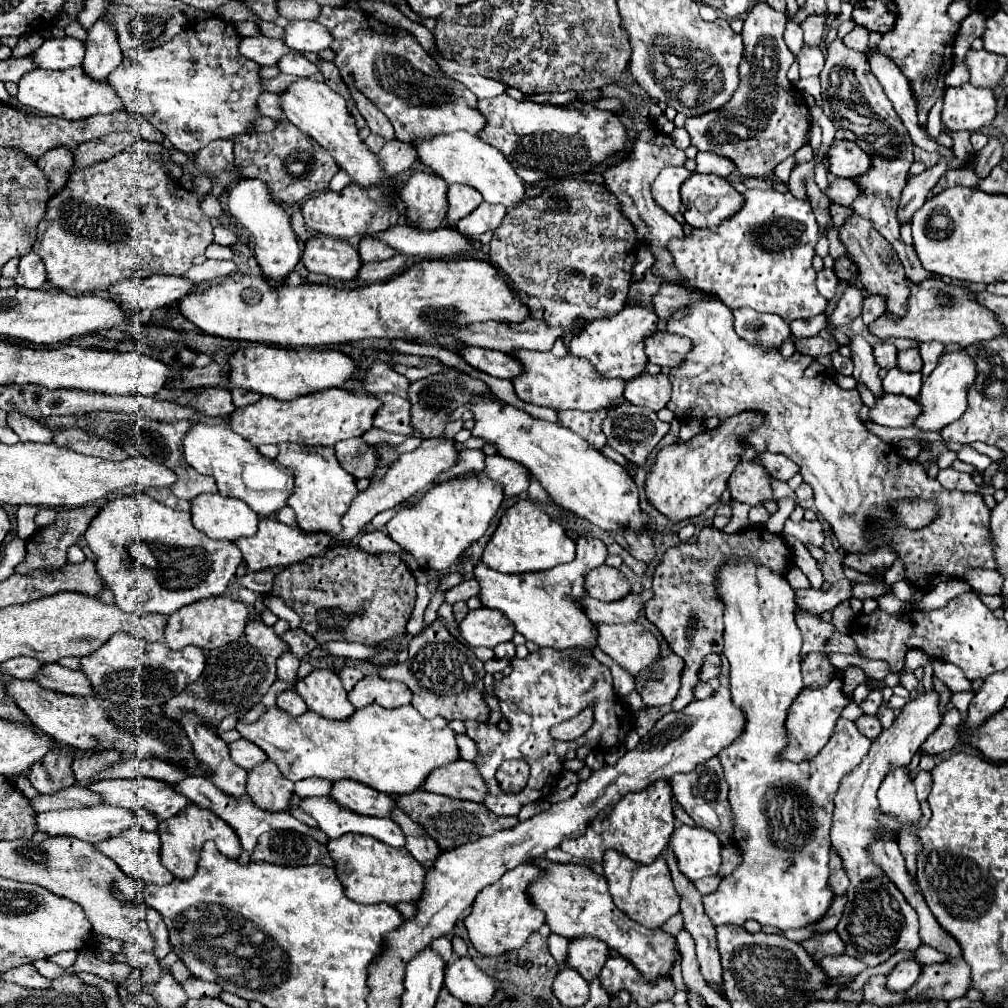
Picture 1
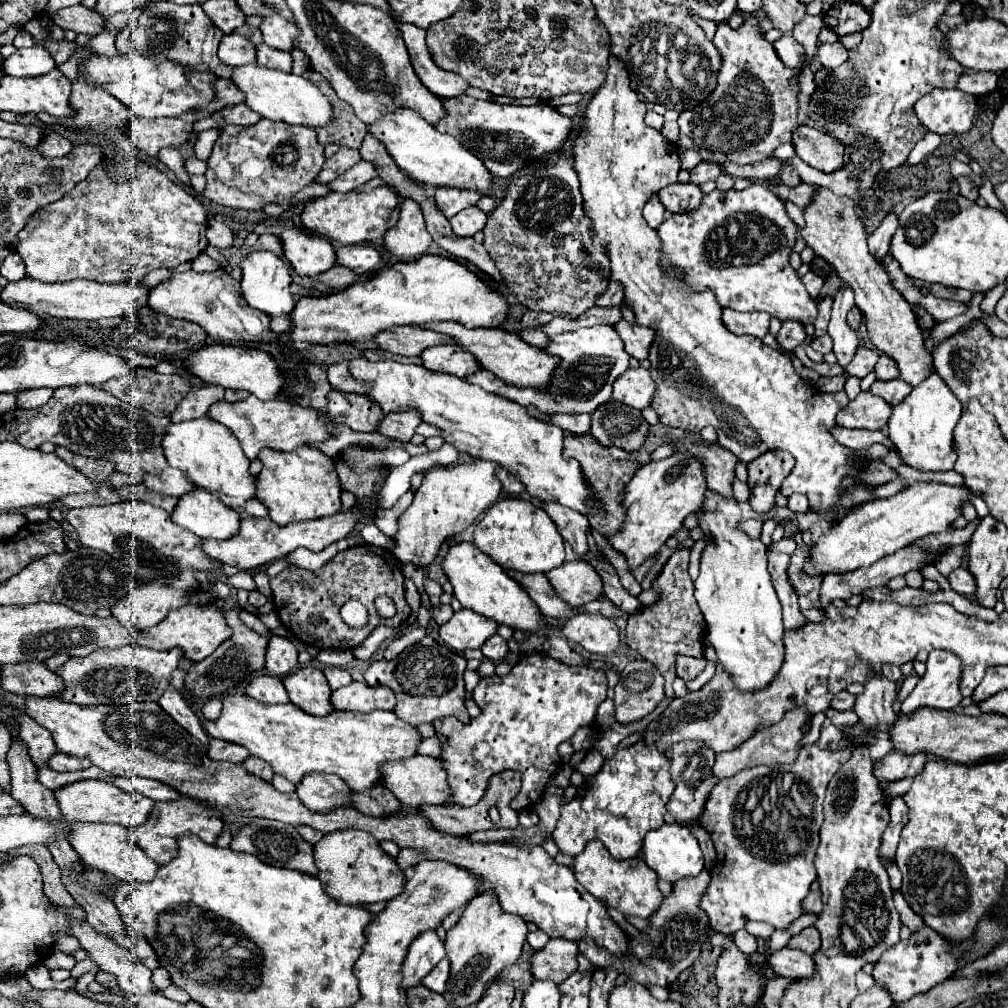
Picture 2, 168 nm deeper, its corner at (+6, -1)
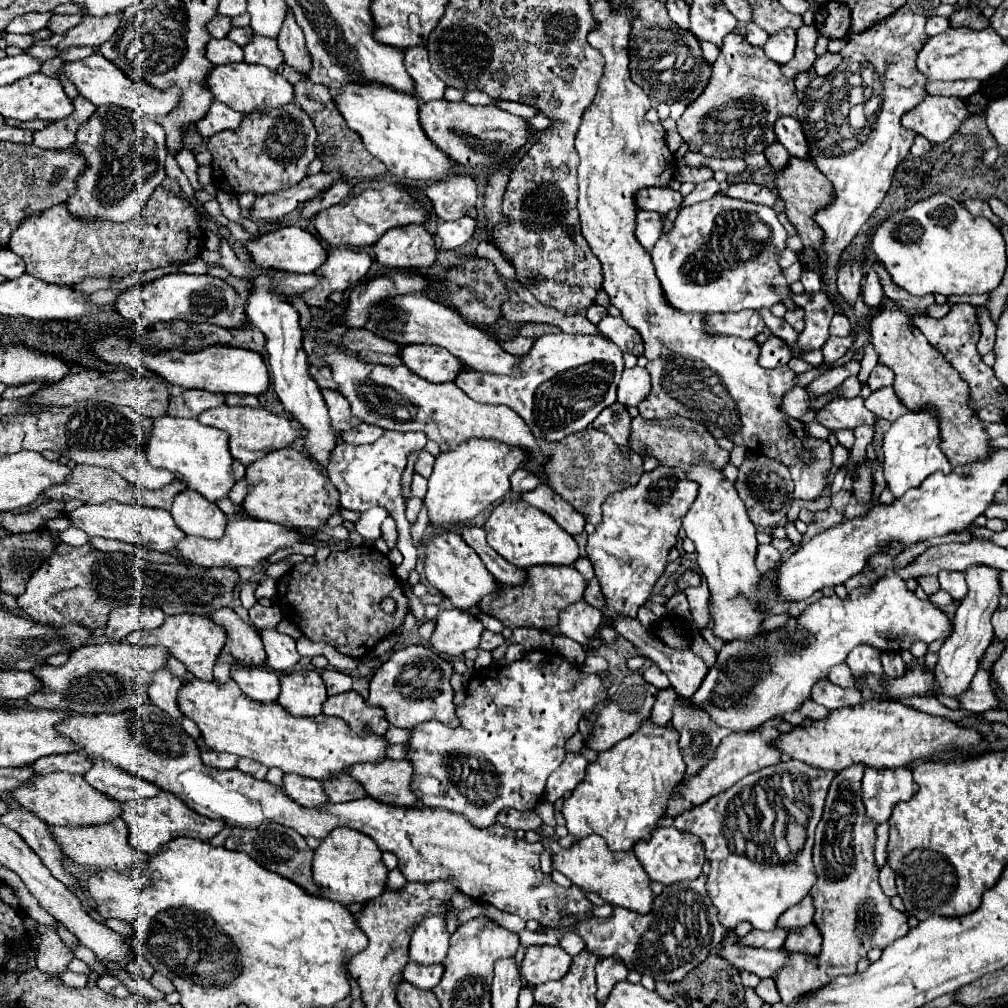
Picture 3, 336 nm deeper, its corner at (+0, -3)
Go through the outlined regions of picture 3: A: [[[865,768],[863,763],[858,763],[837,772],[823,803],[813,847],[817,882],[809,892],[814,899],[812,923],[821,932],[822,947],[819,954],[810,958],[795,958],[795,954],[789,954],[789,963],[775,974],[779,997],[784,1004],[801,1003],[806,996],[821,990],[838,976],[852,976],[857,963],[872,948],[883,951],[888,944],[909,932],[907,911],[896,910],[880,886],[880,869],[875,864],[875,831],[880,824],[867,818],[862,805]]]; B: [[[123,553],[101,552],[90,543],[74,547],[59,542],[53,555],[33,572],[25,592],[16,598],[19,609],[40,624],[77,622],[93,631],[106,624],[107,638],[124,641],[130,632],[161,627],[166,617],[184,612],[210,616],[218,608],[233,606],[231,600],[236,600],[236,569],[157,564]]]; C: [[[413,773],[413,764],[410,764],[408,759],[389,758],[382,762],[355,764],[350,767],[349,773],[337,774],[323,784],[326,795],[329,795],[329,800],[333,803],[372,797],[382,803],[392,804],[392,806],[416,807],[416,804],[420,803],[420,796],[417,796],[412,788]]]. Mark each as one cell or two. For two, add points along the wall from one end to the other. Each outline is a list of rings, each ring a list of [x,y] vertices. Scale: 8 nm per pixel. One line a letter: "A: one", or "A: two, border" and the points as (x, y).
A: one
B: two, border (166, 616), (158, 607), (141, 603), (129, 603), (115, 607), (108, 614), (106, 623)
C: two, border (347, 774), (359, 782), (370, 796)

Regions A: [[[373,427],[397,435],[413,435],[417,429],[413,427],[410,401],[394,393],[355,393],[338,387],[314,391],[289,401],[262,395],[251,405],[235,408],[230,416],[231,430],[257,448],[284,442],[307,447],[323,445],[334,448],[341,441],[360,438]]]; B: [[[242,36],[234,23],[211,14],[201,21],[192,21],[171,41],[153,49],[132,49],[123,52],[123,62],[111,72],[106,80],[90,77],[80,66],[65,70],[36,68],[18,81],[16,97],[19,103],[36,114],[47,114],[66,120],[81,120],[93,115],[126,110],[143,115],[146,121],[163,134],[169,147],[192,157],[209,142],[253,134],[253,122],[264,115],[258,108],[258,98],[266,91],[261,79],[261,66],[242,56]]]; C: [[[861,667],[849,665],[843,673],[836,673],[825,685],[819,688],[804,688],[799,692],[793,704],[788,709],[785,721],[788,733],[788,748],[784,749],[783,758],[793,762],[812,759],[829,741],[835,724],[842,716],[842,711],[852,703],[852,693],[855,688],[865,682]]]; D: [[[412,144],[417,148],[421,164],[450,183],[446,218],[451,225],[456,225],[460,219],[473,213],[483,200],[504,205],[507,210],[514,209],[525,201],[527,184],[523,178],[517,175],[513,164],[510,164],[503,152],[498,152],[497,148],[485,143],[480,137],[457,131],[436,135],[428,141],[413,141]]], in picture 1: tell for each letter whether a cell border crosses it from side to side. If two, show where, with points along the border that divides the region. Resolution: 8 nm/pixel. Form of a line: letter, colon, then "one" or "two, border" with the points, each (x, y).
A: two, border (376, 394), (383, 404), (375, 414), (374, 426)
B: two, border (107, 80), (120, 98), (124, 109)
C: two, border (841, 674), (842, 690), (851, 696)
D: two, border (450, 184), (469, 184), (483, 199)

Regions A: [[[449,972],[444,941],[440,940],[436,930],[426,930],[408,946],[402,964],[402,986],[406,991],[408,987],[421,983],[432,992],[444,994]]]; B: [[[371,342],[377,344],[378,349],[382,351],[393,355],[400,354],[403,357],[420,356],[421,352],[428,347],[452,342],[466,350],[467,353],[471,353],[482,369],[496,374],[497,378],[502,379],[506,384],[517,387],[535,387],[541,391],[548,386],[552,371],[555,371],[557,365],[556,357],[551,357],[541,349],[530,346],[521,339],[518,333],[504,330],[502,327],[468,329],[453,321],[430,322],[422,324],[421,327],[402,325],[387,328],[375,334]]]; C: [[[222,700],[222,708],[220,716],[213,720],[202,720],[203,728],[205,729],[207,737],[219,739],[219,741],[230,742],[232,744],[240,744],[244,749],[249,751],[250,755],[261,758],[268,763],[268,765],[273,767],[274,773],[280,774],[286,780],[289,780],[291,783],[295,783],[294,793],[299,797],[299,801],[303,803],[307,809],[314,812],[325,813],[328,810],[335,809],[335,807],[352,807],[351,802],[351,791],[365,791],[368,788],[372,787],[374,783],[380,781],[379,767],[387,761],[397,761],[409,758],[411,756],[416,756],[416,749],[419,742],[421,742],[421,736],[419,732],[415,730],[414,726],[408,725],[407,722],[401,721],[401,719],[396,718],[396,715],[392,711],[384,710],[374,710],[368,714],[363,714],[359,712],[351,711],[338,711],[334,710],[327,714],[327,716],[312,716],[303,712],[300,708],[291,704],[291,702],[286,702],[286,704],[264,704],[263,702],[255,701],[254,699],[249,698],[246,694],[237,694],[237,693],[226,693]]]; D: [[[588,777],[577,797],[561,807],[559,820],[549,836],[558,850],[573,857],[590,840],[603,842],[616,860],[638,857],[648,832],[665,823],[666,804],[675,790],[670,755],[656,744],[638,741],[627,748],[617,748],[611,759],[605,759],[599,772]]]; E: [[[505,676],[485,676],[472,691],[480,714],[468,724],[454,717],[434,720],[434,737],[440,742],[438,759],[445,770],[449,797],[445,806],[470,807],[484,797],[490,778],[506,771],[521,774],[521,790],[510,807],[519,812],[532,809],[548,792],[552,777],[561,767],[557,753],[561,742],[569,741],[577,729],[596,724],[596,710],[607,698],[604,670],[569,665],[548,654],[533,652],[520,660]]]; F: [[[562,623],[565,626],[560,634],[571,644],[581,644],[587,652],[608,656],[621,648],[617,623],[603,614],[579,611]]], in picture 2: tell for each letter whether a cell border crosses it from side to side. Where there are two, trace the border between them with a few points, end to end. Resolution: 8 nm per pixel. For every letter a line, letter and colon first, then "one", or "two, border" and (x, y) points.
A: two, border (445, 957), (420, 980), (421, 982)
B: two, border (419, 327), (441, 333), (451, 341)
C: two, border (295, 783), (305, 773), (323, 772), (340, 777), (351, 790)
D: one
E: one
F: one

